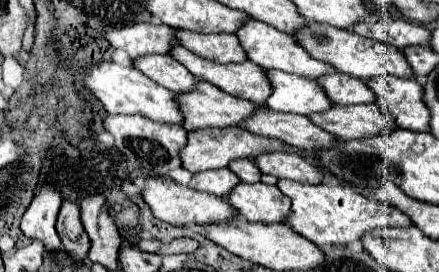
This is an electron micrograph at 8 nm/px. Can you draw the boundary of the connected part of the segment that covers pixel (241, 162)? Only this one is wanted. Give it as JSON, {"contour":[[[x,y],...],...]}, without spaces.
{"contour":[[[238,158],[238,160],[232,160],[232,162],[228,164],[228,168],[230,168],[242,182],[260,182],[262,172],[258,170],[258,166],[256,166],[252,160]]]}

